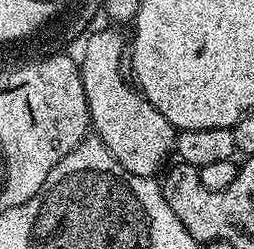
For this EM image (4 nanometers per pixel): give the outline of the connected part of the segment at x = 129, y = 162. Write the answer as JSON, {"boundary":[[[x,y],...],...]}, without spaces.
{"boundary":[[[116,27],[105,28],[86,37],[86,44],[82,58],[79,58],[81,67],[81,79],[83,80],[84,96],[88,102],[88,112],[90,125],[101,139],[101,142],[111,152],[113,156],[123,165],[123,168],[131,172],[132,175],[143,175],[154,177],[168,163],[167,158],[174,153],[177,142],[177,129],[154,105],[144,98],[132,85],[127,86],[125,78],[120,71],[121,56],[123,48],[126,49],[123,38]]]}

